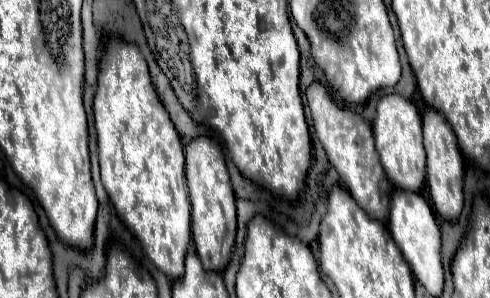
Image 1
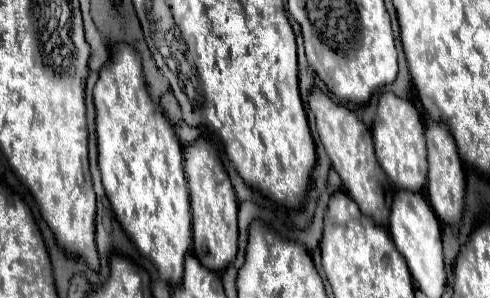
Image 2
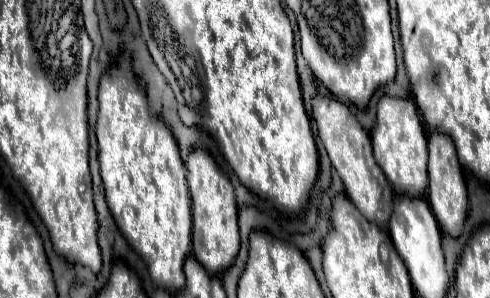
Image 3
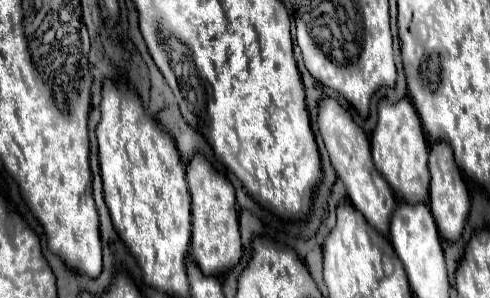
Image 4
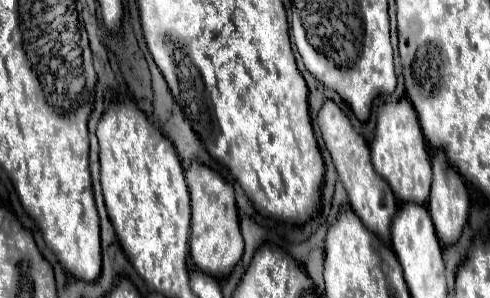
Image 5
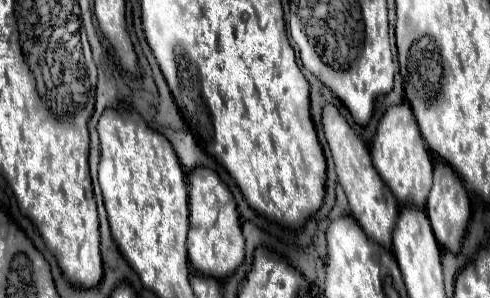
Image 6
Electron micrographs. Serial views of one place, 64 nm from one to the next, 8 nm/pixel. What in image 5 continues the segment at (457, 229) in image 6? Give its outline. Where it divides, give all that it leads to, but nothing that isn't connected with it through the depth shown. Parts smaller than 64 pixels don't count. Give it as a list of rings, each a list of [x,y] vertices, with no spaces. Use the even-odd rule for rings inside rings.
[[[434,152],[432,156],[432,190],[430,190],[430,200],[428,200],[428,210],[436,228],[436,236],[444,246],[454,246],[462,234],[462,228],[468,220],[468,208],[470,208],[470,198],[464,180],[460,180],[460,174],[448,166],[448,160],[444,160],[442,152]]]

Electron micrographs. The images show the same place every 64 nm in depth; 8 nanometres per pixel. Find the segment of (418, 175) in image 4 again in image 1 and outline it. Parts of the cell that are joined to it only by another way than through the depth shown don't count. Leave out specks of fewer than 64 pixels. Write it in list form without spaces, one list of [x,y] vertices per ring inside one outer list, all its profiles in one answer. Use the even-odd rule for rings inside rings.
[[[386,94],[378,102],[378,114],[372,122],[372,130],[376,152],[380,156],[386,176],[396,188],[418,192],[426,178],[426,152],[422,146],[422,118],[418,114],[418,108],[400,94]]]

